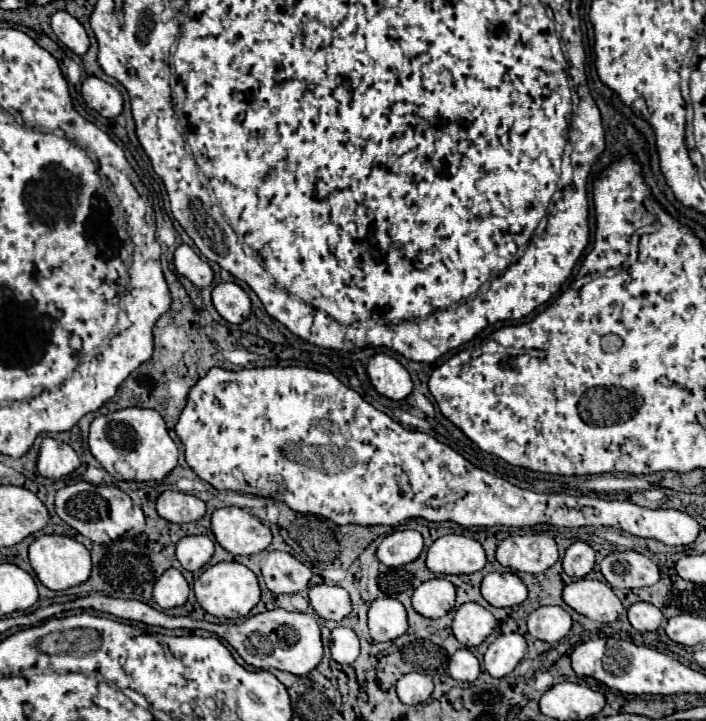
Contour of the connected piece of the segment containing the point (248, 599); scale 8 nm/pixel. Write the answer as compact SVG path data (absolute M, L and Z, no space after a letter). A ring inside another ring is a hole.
M220 562L208 566L194 582L194 594L198 604L218 618L246 618L250 610L260 602L260 588L254 572L238 562Z

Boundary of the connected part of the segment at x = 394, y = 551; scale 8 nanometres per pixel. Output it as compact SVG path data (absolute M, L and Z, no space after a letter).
M400 530L386 536L378 546L378 560L386 566L404 566L422 552L422 534L416 530Z

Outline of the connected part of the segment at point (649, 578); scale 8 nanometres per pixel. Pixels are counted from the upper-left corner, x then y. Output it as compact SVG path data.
M612 552L600 562L600 572L612 588L644 588L658 582L658 566L640 552Z

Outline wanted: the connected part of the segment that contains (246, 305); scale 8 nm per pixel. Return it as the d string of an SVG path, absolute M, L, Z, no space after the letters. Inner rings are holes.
M220 282L214 286L212 304L230 324L240 324L250 314L250 298L236 282Z

